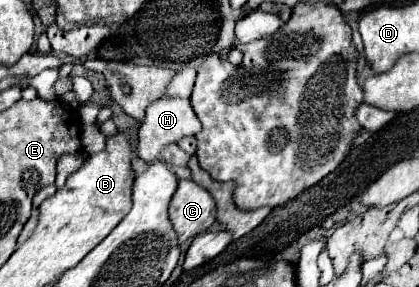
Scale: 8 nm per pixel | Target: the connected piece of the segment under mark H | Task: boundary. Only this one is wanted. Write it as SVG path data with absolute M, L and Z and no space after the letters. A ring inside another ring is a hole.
M161 97L153 101L139 127L137 153L143 161L159 159L165 145L177 143L181 137L195 135L201 129L191 101L181 97Z

